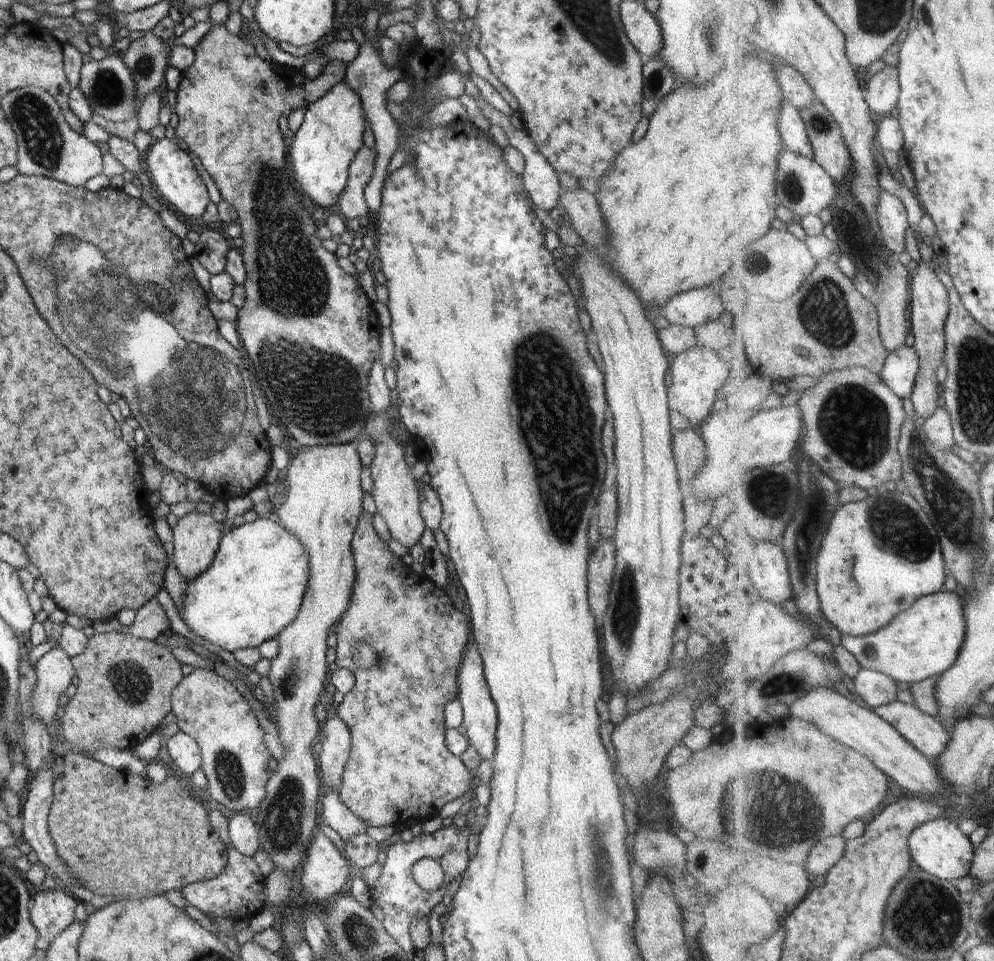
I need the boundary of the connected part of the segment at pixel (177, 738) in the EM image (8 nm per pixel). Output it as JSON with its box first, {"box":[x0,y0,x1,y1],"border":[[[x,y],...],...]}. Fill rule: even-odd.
{"box":[166,731,201,776],"border":[[[178,731],[169,737],[166,750],[182,774],[192,776],[198,768],[201,768],[200,747],[188,733]]]}

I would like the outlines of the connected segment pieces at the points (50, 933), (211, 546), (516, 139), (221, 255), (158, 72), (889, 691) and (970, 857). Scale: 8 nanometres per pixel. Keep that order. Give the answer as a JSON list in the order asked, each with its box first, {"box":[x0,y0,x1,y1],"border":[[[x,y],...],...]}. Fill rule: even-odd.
[{"box":[30,889,79,943],"border":[[[42,889],[30,904],[30,918],[38,934],[51,943],[74,921],[79,900],[62,889]]]},{"box":[173,510,222,582],"border":[[[200,510],[187,513],[173,528],[174,564],[187,582],[212,564],[222,538],[221,529],[221,523]]]},{"box":[506,130,563,212],"border":[[[506,130],[508,142],[524,157],[525,169],[520,175],[528,198],[536,208],[549,212],[559,206],[559,196],[563,189],[558,181],[557,172],[549,160],[536,148],[526,130]]]},{"box":[195,230,231,275],"border":[[[214,230],[199,234],[195,243],[195,257],[210,274],[217,275],[225,271],[227,252],[231,247],[229,238]]]},{"box":[122,31,168,98],"border":[[[148,31],[132,41],[122,55],[136,83],[136,98],[144,98],[162,84],[168,67],[168,48],[154,33]]]},{"box":[854,668,900,710],"border":[[[864,668],[854,677],[858,699],[874,710],[898,701],[900,688],[896,681],[887,674]]]},{"box":[910,817,977,881],"border":[[[947,817],[919,826],[912,833],[910,846],[913,860],[920,868],[940,877],[942,880],[955,881],[958,878],[968,876],[968,874],[971,875],[977,851],[976,846],[971,837],[966,836],[960,830],[960,826]]]}]

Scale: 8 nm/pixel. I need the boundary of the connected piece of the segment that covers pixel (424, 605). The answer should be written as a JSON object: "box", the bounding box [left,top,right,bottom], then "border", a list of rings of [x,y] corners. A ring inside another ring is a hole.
{"box":[333,511,472,826],"border":[[[362,511],[360,518],[358,519],[353,539],[351,542],[352,554],[355,564],[355,579],[353,580],[352,590],[349,594],[348,608],[345,608],[344,614],[340,616],[335,625],[334,631],[336,632],[337,644],[336,660],[335,663],[339,669],[350,670],[354,676],[356,676],[356,684],[352,687],[350,692],[347,692],[343,696],[343,700],[338,706],[334,706],[333,713],[339,717],[344,724],[347,724],[350,734],[352,734],[352,752],[349,754],[344,774],[342,775],[341,787],[339,790],[339,799],[350,809],[350,812],[359,816],[362,820],[365,820],[369,826],[407,826],[412,822],[423,822],[424,820],[438,815],[442,807],[450,801],[464,796],[464,793],[470,788],[472,771],[469,771],[460,758],[456,758],[446,746],[445,743],[445,725],[444,707],[447,702],[453,701],[457,698],[459,691],[459,668],[461,667],[461,660],[466,648],[466,642],[468,642],[468,618],[458,612],[448,594],[436,586],[434,582],[430,582],[430,579],[425,575],[418,575],[409,565],[409,560],[396,557],[388,549],[388,545],[384,542],[376,531],[372,527],[372,517],[368,511]],[[356,642],[368,642],[376,648],[376,654],[378,654],[378,664],[372,668],[372,670],[360,670],[354,660],[352,660],[352,646]],[[408,680],[414,680],[412,682],[412,688],[408,688]]]}

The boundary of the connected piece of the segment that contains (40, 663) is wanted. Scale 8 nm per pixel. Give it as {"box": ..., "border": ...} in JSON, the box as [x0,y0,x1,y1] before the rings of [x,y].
{"box":[31,646,75,726],"border":[[[59,646],[44,653],[34,666],[38,677],[37,687],[31,698],[33,713],[49,726],[55,714],[60,714],[58,697],[62,692],[71,692],[71,682],[75,675],[71,656]]]}

